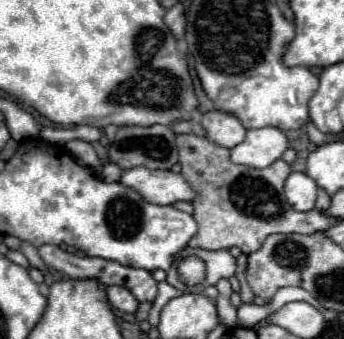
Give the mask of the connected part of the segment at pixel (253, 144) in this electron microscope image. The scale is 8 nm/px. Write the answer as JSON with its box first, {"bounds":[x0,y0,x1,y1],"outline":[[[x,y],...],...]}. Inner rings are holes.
{"bounds":[231,126,287,168],"outline":[[[273,126],[249,130],[247,138],[231,150],[235,164],[251,168],[267,168],[287,150],[287,136]]]}

